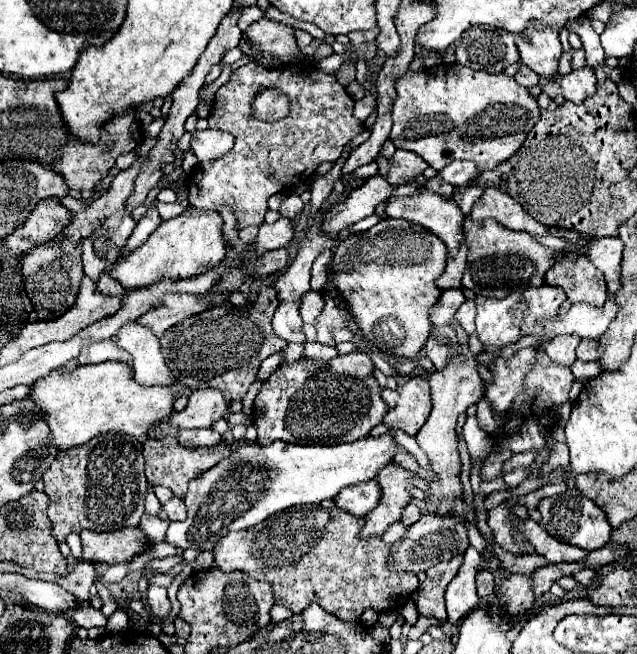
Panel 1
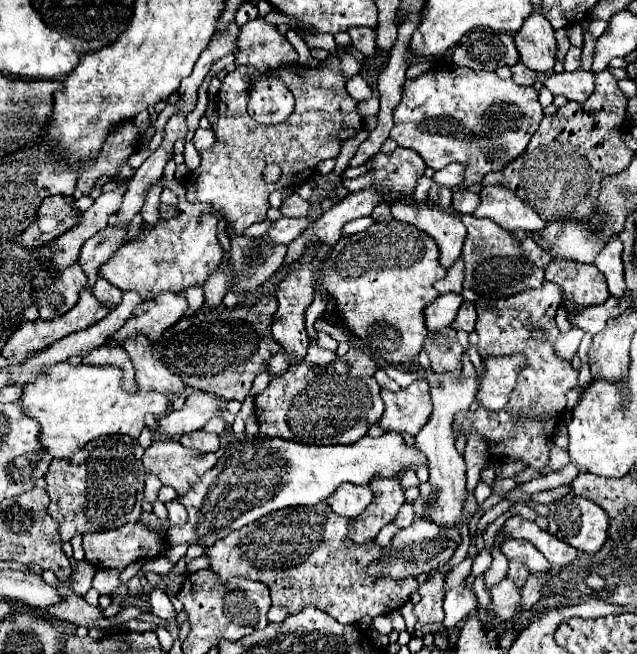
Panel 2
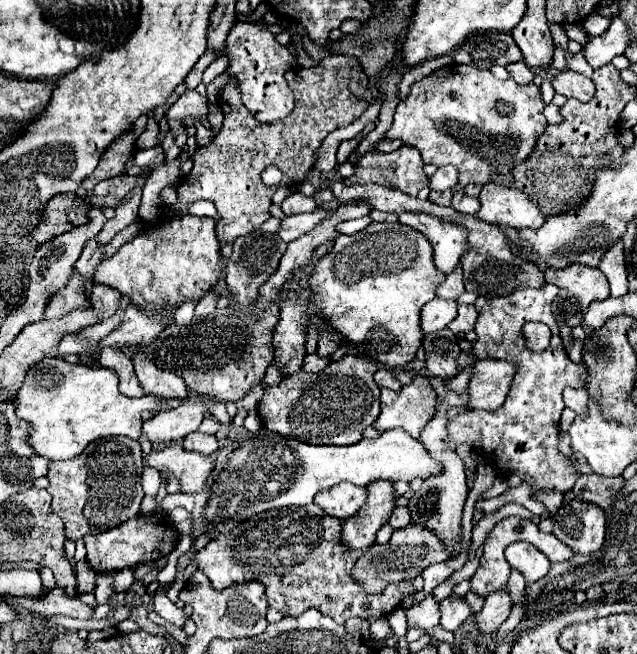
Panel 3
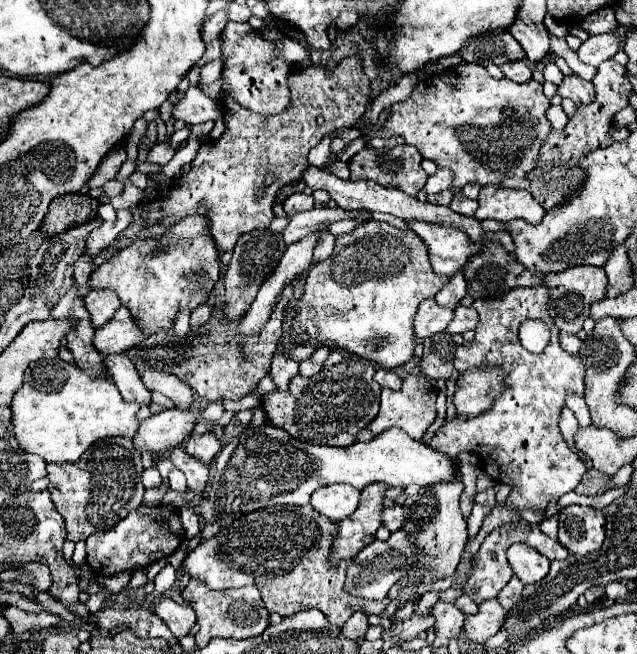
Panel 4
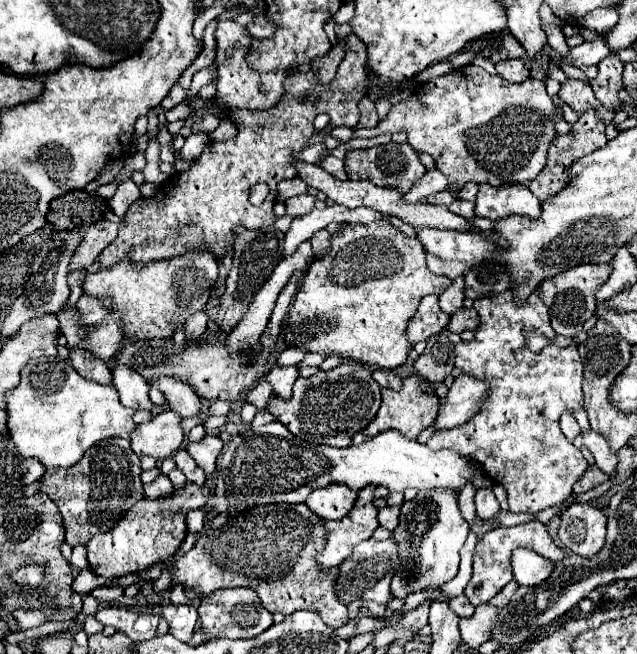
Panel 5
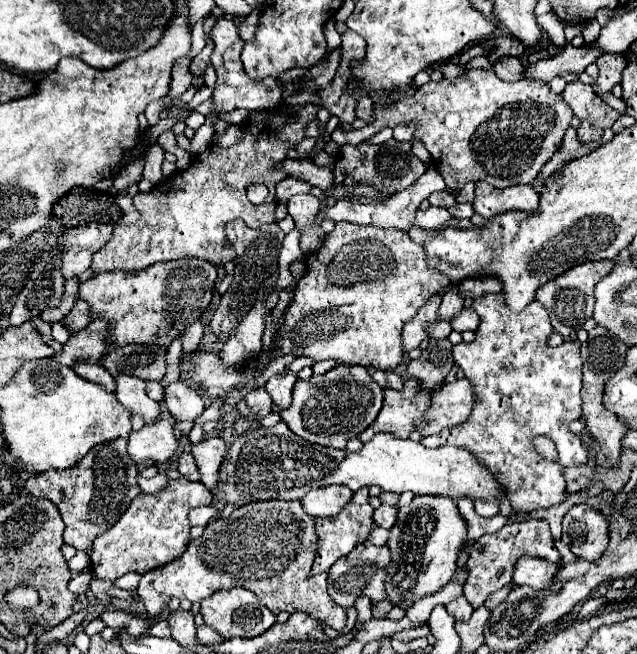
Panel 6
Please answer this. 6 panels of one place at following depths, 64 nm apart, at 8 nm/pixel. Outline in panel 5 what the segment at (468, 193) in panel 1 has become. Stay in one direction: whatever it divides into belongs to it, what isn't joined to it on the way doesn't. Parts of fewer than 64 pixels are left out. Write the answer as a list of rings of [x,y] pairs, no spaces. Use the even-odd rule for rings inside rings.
[[[456,198],[450,206],[448,206],[454,214],[466,218],[466,220],[472,220],[474,218],[474,202],[466,202],[466,200],[460,200]]]

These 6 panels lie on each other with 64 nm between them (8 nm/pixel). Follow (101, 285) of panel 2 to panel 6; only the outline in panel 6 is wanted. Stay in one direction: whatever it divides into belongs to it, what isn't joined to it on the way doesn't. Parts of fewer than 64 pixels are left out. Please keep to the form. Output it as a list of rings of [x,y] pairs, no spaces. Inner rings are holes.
[[[76,300],[72,310],[62,320],[62,324],[68,332],[76,332],[80,328],[86,328],[90,322],[92,322],[92,318],[88,312],[88,304],[84,304],[84,300]]]

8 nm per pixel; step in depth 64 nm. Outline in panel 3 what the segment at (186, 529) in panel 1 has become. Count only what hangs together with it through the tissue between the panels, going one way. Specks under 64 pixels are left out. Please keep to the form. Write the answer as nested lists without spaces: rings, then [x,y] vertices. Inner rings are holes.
[[[262,426],[254,434],[244,432],[230,440],[224,450],[216,452],[214,464],[218,464],[218,470],[208,476],[208,484],[202,492],[168,494],[160,502],[164,510],[182,506],[192,514],[192,538],[198,538],[202,532],[216,538],[222,532],[230,532],[242,520],[248,520],[248,516],[260,514],[268,508],[312,504],[316,492],[328,490],[340,482],[364,488],[376,480],[428,480],[442,470],[442,464],[434,460],[418,440],[400,428],[386,430],[376,440],[360,440],[352,446],[310,446],[294,438],[284,438]]]

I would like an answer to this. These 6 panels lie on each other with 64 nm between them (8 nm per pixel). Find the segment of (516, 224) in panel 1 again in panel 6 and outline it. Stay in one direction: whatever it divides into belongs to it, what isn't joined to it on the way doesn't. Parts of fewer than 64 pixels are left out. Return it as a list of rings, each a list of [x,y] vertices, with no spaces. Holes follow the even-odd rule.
[[[486,182],[476,184],[474,210],[482,218],[492,218],[502,212],[522,210],[522,212],[538,212],[538,192],[534,186],[508,186],[494,188]]]

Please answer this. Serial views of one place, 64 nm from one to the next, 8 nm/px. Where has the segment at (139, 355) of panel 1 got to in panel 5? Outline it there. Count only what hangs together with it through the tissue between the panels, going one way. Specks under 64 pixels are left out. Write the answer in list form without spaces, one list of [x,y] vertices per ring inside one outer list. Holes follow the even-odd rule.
[[[158,378],[158,380],[150,380],[150,384],[154,384],[156,388],[160,388],[160,392],[166,396],[170,410],[174,410],[178,416],[188,418],[188,416],[198,416],[202,410],[202,400],[200,396],[194,392],[192,386],[176,380],[176,378]]]

